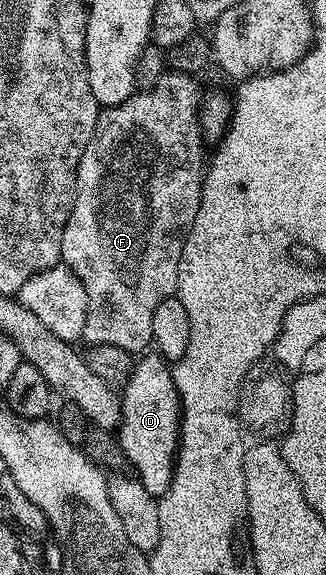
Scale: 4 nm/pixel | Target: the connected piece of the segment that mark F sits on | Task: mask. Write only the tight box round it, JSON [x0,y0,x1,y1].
[61,73,204,353]

